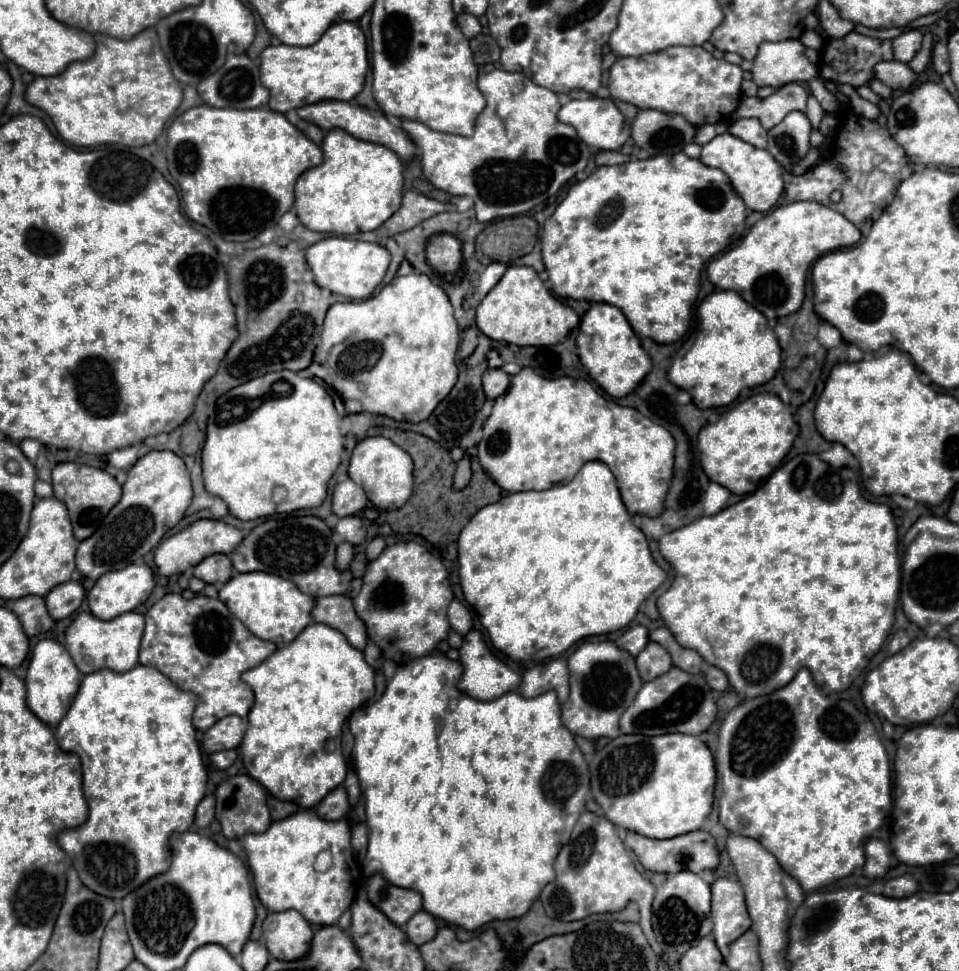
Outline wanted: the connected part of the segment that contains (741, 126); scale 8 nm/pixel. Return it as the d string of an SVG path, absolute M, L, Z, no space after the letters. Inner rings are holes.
M739 118L729 126L729 132L757 148L767 148L767 130L757 118Z

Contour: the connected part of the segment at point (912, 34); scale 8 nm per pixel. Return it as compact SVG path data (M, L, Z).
M907 30L907 32L899 34L897 38L893 38L893 58L897 62L907 64L919 52L921 40L923 40L923 34L919 30Z

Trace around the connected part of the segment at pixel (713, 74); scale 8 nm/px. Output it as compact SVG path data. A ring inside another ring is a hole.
M671 46L639 58L617 58L609 70L611 98L635 104L637 108L681 114L693 126L727 120L739 106L741 82L743 70L739 66L715 58L701 46Z

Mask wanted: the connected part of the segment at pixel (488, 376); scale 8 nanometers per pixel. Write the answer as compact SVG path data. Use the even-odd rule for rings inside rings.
M489 368L483 374L483 390L485 390L485 396L491 398L491 400L499 398L509 388L509 382L511 382L511 376L507 372L503 372L501 368Z

